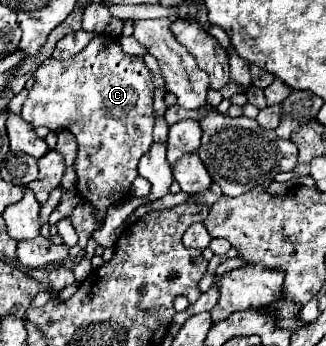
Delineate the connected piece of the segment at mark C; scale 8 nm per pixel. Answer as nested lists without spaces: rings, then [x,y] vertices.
[[[97,35],[93,41],[75,57],[67,61],[45,59],[39,69],[33,73],[33,87],[23,105],[21,117],[29,121],[33,127],[49,127],[51,131],[71,131],[77,139],[79,151],[75,159],[77,173],[77,191],[81,199],[91,203],[97,211],[97,229],[103,227],[107,209],[129,195],[129,187],[137,173],[139,159],[153,145],[153,75],[145,67],[141,57],[125,55],[117,43],[109,35]]]

